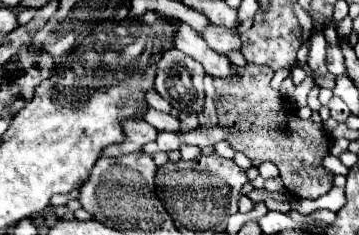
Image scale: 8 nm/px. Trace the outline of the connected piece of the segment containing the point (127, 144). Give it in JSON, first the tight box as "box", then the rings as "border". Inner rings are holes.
{"box":[101,119,157,157],"border":[[[129,119],[123,121],[123,141],[117,145],[107,145],[107,149],[101,151],[103,157],[117,157],[117,155],[127,155],[131,151],[139,151],[141,145],[153,141],[157,137],[157,129],[145,123],[143,119]]]}

